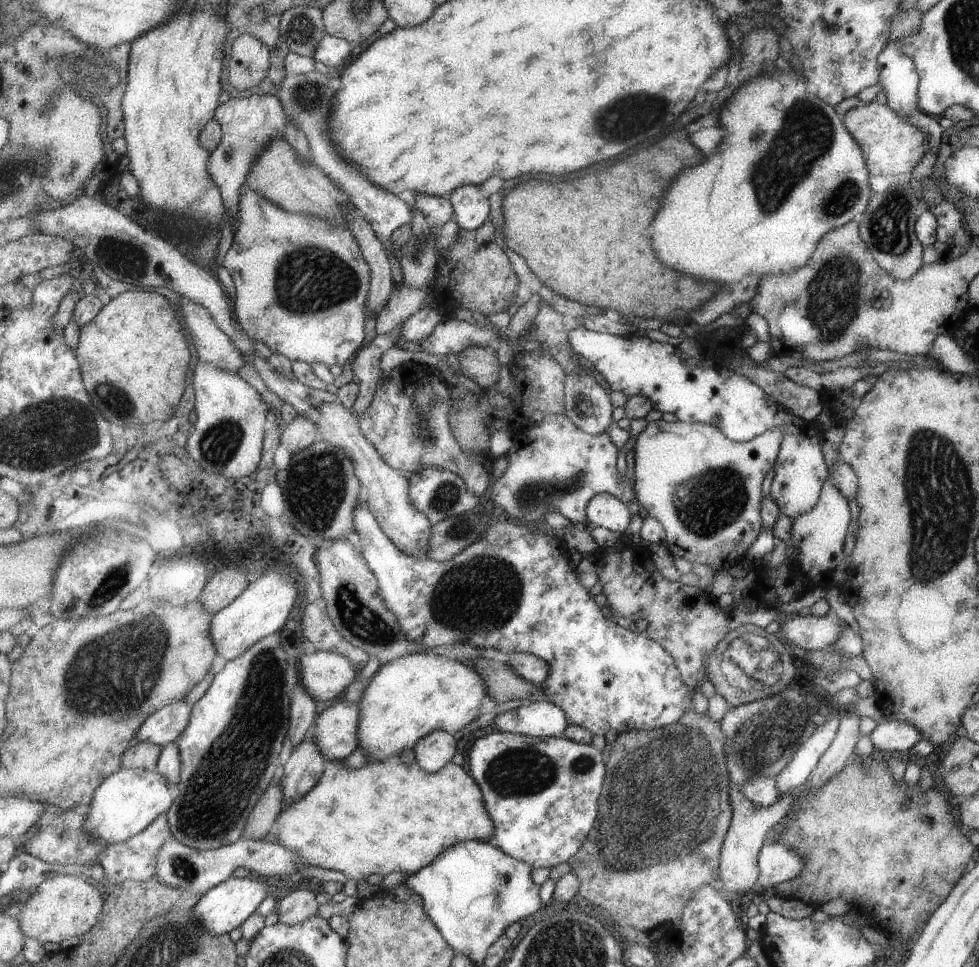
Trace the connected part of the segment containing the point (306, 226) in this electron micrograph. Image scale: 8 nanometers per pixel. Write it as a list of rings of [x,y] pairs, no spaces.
[[[247,182],[241,187],[240,200],[240,223],[236,230],[231,248],[228,250],[224,262],[222,263],[234,281],[236,298],[233,302],[234,314],[240,322],[243,330],[254,340],[263,341],[272,348],[275,353],[285,355],[292,361],[306,362],[310,365],[323,363],[327,366],[333,364],[343,366],[347,364],[349,358],[355,357],[359,350],[363,348],[363,338],[365,338],[365,304],[368,304],[368,294],[372,283],[372,268],[361,252],[359,243],[354,234],[347,227],[335,227],[329,221],[306,215],[303,213],[292,213],[282,206],[271,202],[256,190],[253,190]]]

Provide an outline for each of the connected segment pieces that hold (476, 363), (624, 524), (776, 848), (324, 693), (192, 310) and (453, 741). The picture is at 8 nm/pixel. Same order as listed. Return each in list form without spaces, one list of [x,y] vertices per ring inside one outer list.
[[[474,346],[460,353],[460,369],[483,390],[497,384],[497,371],[501,362],[494,348]]]
[[[599,493],[586,508],[587,523],[622,534],[629,528],[631,512],[626,502],[611,493]]]
[[[779,842],[765,843],[759,852],[758,861],[759,886],[764,889],[788,881],[802,871],[798,853]]]
[[[317,651],[302,655],[298,662],[300,682],[316,702],[335,700],[354,682],[359,667],[345,655]]]
[[[184,298],[181,315],[201,361],[213,363],[227,373],[237,373],[247,363],[243,352],[235,348],[230,336],[217,324],[212,312],[203,305]]]
[[[442,730],[430,732],[413,749],[416,761],[428,772],[443,770],[457,754],[457,738]]]

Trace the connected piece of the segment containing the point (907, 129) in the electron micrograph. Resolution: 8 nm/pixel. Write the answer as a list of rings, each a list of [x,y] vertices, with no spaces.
[[[873,101],[848,110],[843,116],[847,132],[854,137],[861,151],[866,156],[866,168],[875,175],[908,175],[915,164],[919,162],[923,147],[925,147],[926,133],[918,129],[901,114]]]

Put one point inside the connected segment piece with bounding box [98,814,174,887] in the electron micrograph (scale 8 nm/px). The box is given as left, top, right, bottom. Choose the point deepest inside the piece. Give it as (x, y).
(136, 859)

